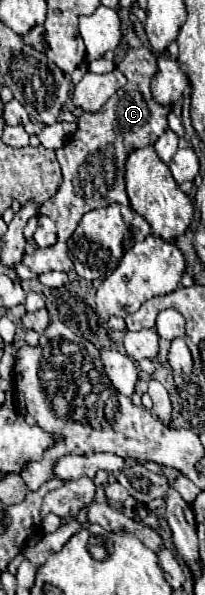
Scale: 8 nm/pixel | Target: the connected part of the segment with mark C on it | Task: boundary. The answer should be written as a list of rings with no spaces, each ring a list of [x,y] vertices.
[[[132,26],[126,28],[124,40],[128,42],[128,52],[126,58],[118,64],[118,68],[128,78],[128,84],[120,88],[118,94],[112,96],[98,112],[84,112],[78,118],[78,130],[72,134],[70,142],[64,148],[56,150],[56,158],[62,166],[64,180],[56,196],[46,200],[38,212],[56,222],[58,242],[54,246],[36,249],[34,256],[28,254],[24,256],[22,264],[26,264],[36,274],[53,270],[58,272],[72,270],[72,260],[68,254],[66,240],[72,236],[82,216],[90,210],[104,208],[114,202],[122,206],[130,204],[124,186],[124,162],[130,152],[144,146],[152,146],[168,128],[166,116],[172,108],[156,104],[150,92],[150,80],[158,72],[156,54],[140,42]]]

